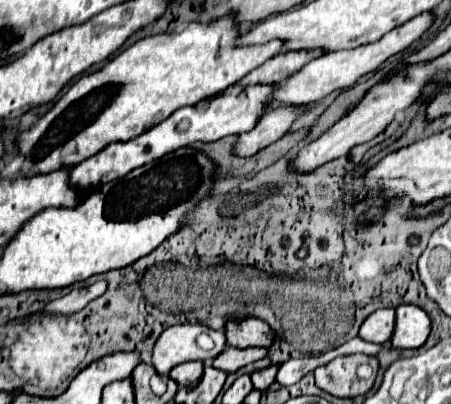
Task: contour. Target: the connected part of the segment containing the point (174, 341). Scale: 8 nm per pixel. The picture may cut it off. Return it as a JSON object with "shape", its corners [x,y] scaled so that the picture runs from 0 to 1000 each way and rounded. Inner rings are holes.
{"shape":[[[395,800],[377,804],[364,814],[364,824],[350,834],[341,854],[341,879],[337,879],[337,903],[346,918],[368,933],[390,903],[412,899],[412,894],[457,894],[475,889],[492,864],[501,859],[501,834],[492,819],[479,819],[452,800]],[[439,824],[461,824],[475,839],[475,864],[452,869],[435,854],[435,829]]]}

